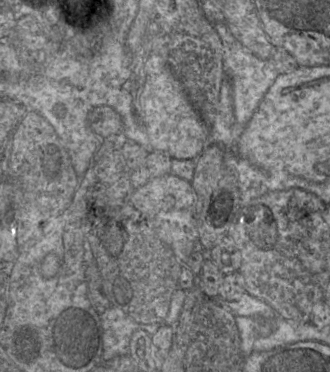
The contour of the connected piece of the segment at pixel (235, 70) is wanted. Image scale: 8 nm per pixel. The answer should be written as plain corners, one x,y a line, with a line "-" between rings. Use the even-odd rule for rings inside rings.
218,22
214,27
223,45
223,67
232,85
234,115
240,125
246,125
280,73
272,59
260,59
235,39
225,22

